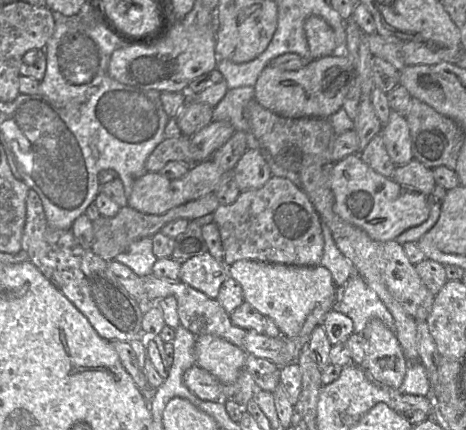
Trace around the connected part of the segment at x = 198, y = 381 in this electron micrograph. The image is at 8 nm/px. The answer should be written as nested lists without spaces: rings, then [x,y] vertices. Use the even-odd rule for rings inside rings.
[[[196,365],[185,371],[183,382],[195,396],[204,401],[226,402],[233,400],[237,393],[237,381],[231,385],[223,384]]]

